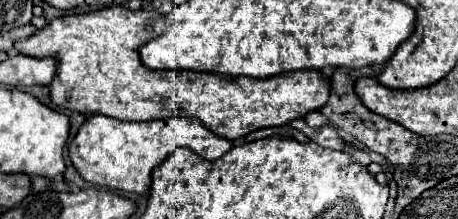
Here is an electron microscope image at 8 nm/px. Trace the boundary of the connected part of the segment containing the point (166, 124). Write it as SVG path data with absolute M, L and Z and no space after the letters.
M94 114L84 120L78 134L70 142L68 152L74 168L84 180L112 190L144 194L150 188L152 170L178 146L194 150L204 160L218 160L232 148L232 142L216 136L196 118L176 116L150 122L122 122L110 116Z

